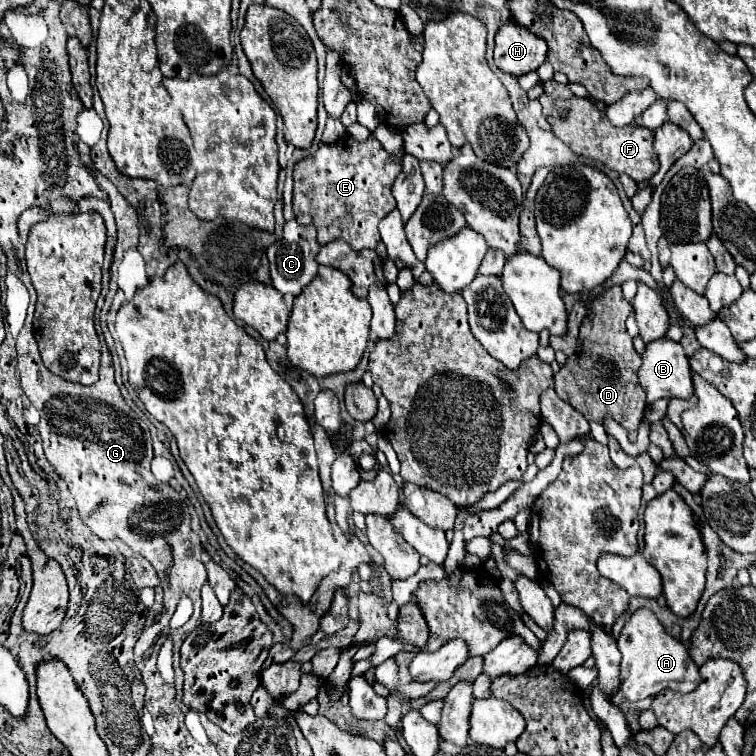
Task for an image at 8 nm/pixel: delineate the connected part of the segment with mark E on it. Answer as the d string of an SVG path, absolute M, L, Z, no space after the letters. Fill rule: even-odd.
M342 135L332 145L320 145L312 157L304 157L294 165L294 215L300 225L314 225L318 231L318 243L326 245L334 239L342 239L352 245L354 251L374 249L380 241L378 223L396 209L396 201L390 193L394 179L400 173L400 161L384 151L376 137L356 141L350 135Z

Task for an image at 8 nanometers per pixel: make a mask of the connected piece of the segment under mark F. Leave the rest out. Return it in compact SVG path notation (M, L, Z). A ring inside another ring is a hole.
M546 93L538 99L542 105L542 115L552 125L552 131L558 139L562 139L576 155L588 157L592 161L600 161L608 169L614 169L618 173L630 175L636 183L650 179L654 171L658 171L658 157L654 153L652 141L654 131L640 127L636 123L614 127L606 113L602 113L596 105L592 105L588 99L582 97L570 97L570 99L554 99Z

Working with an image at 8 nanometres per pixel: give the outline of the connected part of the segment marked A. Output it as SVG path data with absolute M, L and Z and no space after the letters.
M638 609L630 615L618 637L618 649L622 655L620 691L628 701L654 697L662 689L690 693L700 681L698 667L694 665L694 661L690 661L688 649L680 641L670 637L662 629L662 623L648 609Z

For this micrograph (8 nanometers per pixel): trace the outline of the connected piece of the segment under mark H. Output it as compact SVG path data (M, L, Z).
M506 21L496 33L494 61L496 67L510 75L524 75L536 71L546 59L548 45L530 29L520 27L516 21Z

